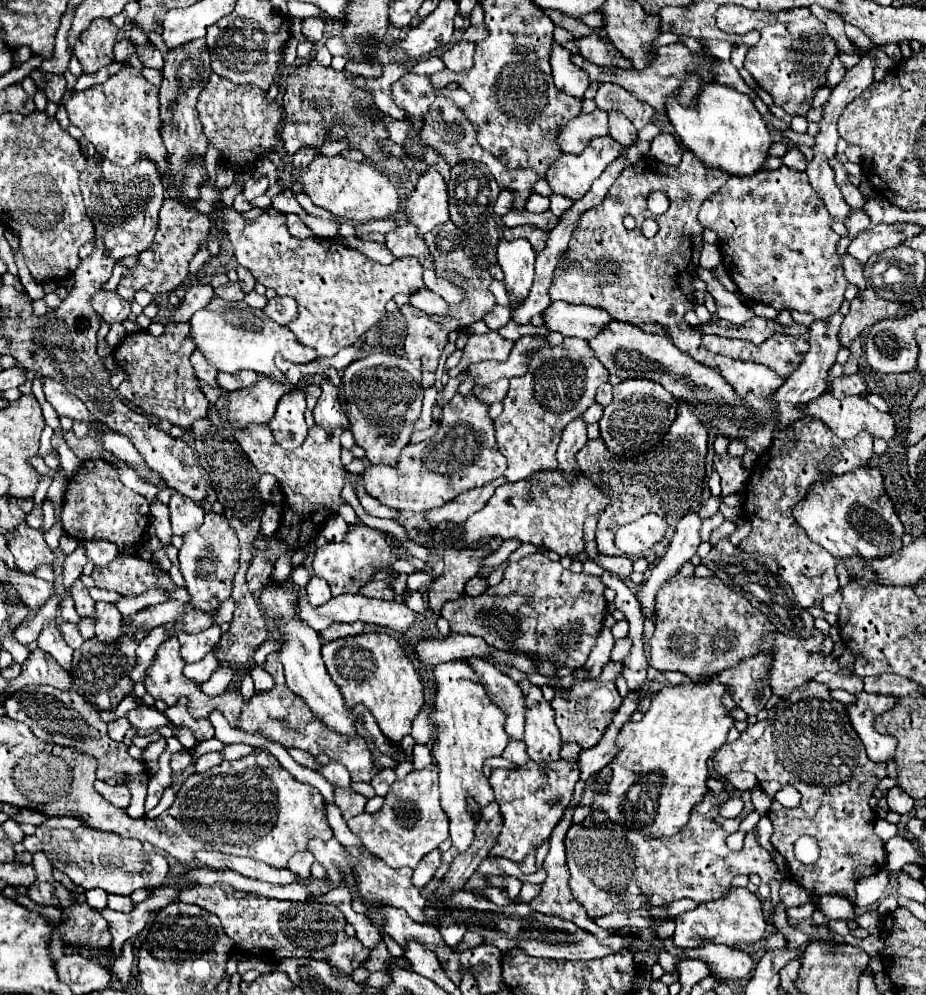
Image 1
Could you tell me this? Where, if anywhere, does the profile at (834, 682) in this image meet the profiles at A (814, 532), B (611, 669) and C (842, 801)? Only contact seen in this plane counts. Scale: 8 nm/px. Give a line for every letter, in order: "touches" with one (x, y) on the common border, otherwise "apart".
A: apart
B: apart
C: touches (823, 684)

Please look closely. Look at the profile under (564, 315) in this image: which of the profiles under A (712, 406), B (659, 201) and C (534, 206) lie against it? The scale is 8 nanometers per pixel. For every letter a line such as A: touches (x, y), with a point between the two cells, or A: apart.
A: touches (598, 331)
B: apart
C: apart

